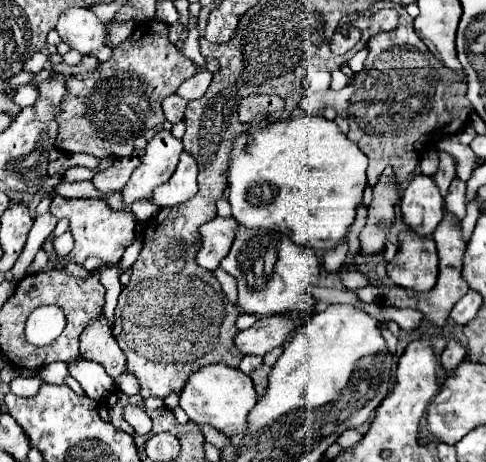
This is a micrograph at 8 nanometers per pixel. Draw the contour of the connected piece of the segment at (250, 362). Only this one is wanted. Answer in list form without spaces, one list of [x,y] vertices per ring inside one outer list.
[[[246,355],[244,359],[242,359],[242,363],[240,363],[240,371],[244,371],[246,375],[252,375],[252,371],[254,369],[258,369],[262,365],[262,357],[252,357],[252,355]]]

